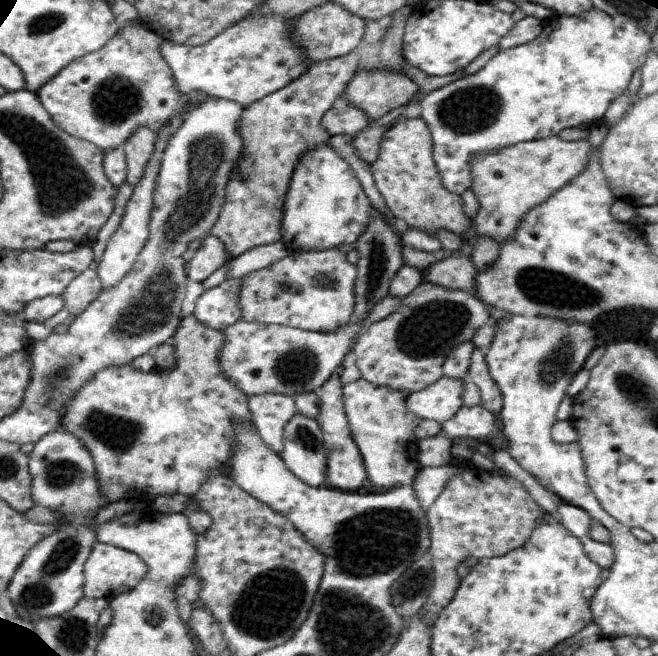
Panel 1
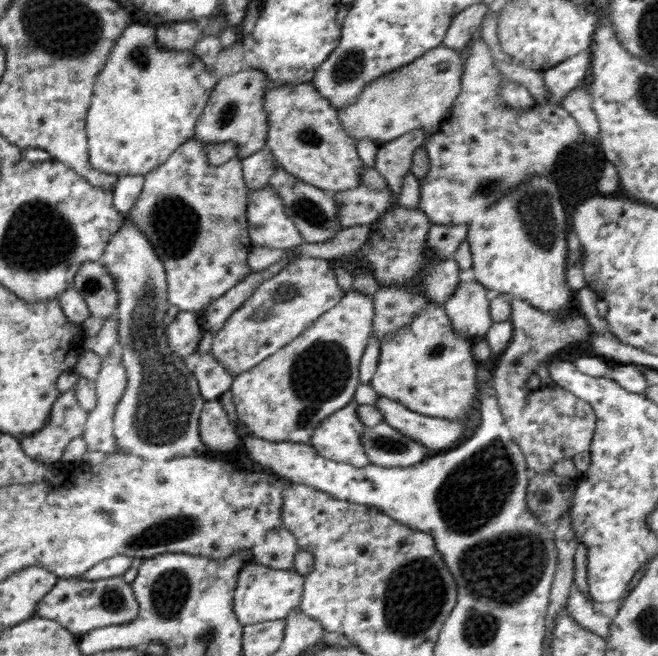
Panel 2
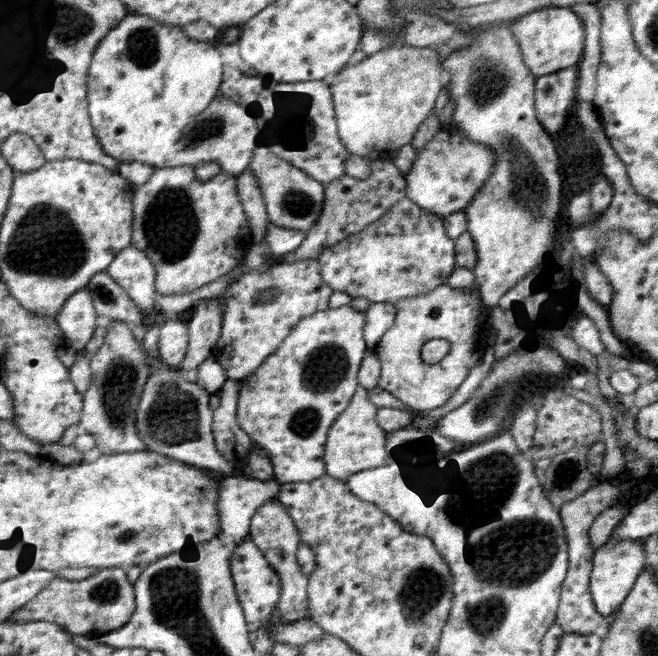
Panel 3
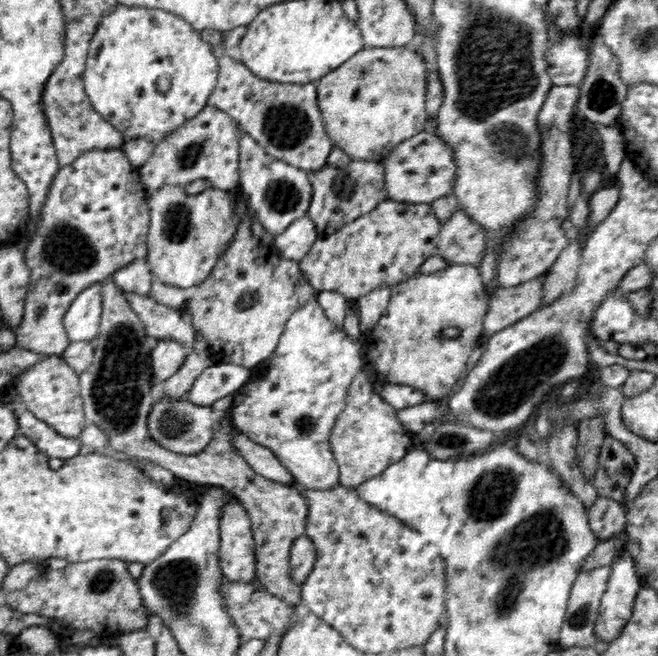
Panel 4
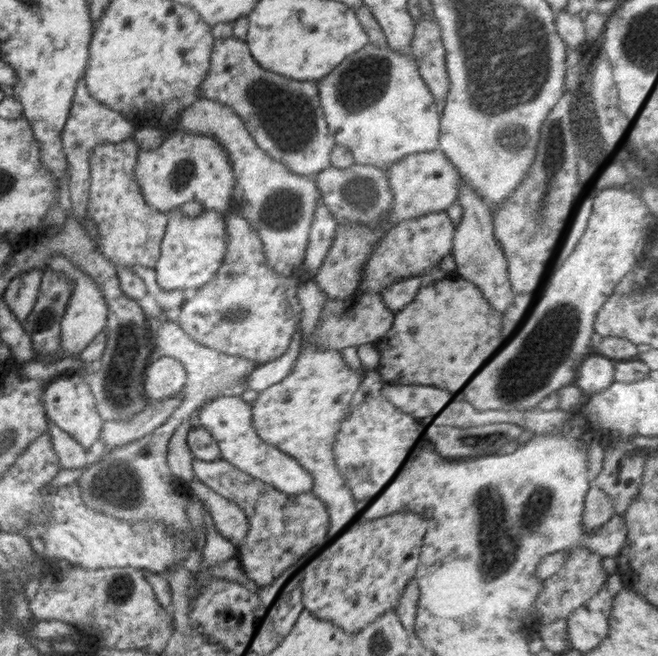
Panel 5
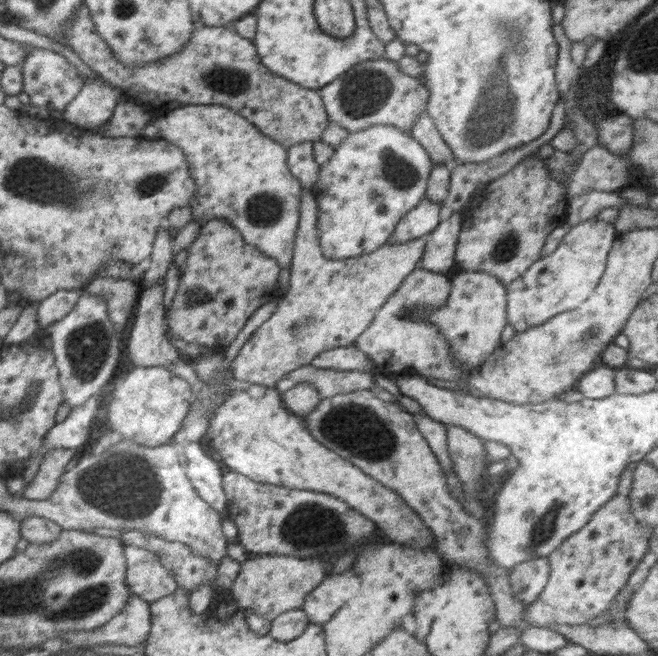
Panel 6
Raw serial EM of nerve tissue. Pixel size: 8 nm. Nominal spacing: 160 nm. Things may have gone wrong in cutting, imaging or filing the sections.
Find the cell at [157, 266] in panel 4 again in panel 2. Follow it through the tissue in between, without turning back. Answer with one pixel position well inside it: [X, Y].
[194, 213]

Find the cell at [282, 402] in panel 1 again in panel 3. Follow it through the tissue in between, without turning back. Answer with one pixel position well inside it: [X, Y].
[355, 444]

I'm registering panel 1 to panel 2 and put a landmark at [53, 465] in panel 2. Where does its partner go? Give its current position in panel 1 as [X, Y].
[21, 314]

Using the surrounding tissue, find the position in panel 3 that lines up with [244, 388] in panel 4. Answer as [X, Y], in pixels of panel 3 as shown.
[245, 383]

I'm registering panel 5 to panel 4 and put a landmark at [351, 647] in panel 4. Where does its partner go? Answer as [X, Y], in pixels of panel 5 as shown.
[335, 641]

